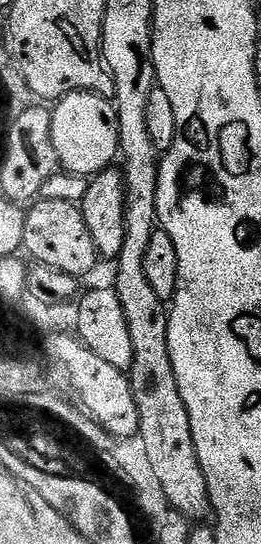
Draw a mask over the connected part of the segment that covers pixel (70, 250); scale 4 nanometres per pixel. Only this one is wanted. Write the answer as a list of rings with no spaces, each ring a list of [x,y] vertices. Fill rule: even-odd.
[[[40,197],[26,211],[26,215],[23,250],[31,253],[34,261],[76,276],[89,273],[101,262],[99,249],[93,242],[93,236],[89,234],[88,225],[85,224],[83,211],[76,203]]]

